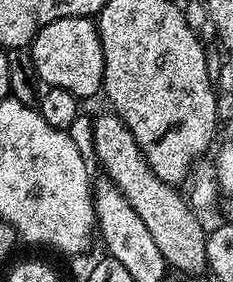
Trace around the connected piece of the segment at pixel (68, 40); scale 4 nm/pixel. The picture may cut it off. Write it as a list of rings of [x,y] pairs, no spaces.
[[[91,16],[58,18],[50,26],[42,26],[30,45],[34,70],[38,70],[41,85],[70,90],[77,98],[99,93],[104,86],[104,55],[102,42]]]

